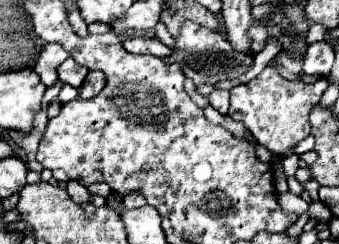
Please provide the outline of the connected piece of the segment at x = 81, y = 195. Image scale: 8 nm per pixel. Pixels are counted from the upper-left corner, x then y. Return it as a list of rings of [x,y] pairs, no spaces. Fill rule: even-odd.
[[[68,181],[66,191],[68,191],[70,199],[76,201],[76,203],[88,203],[88,201],[90,201],[90,193],[88,193],[88,189],[86,189],[84,185],[76,183],[76,181]]]

